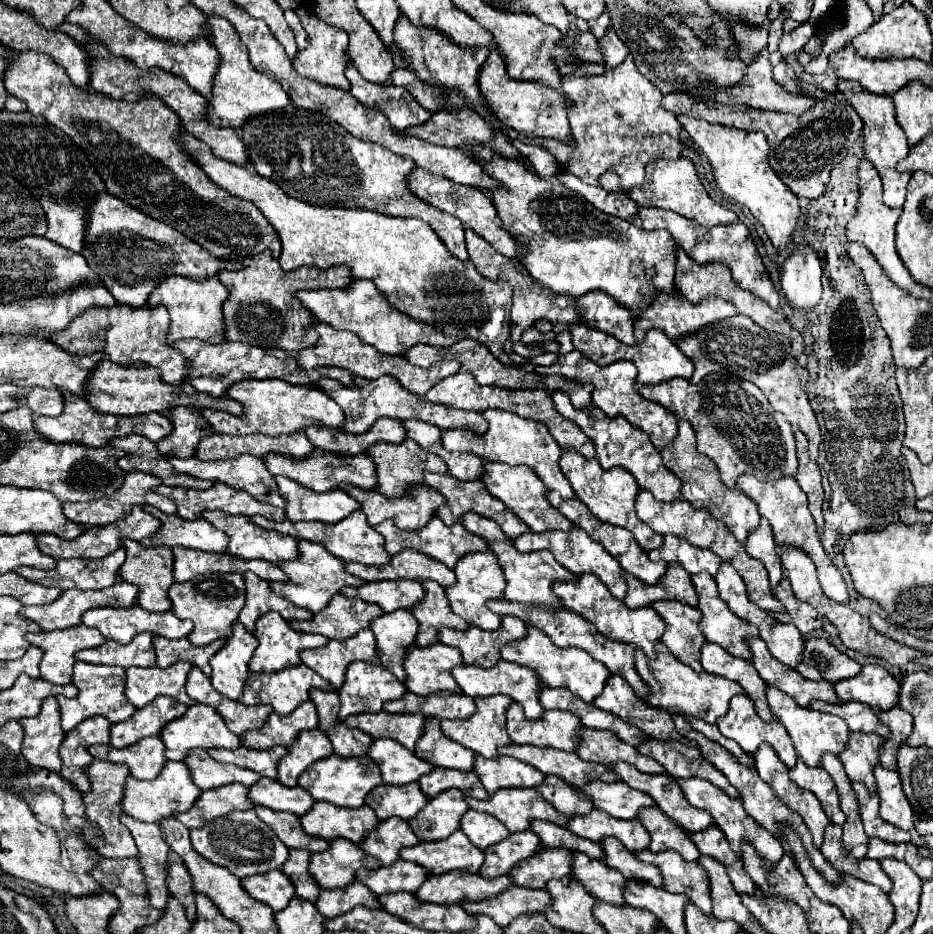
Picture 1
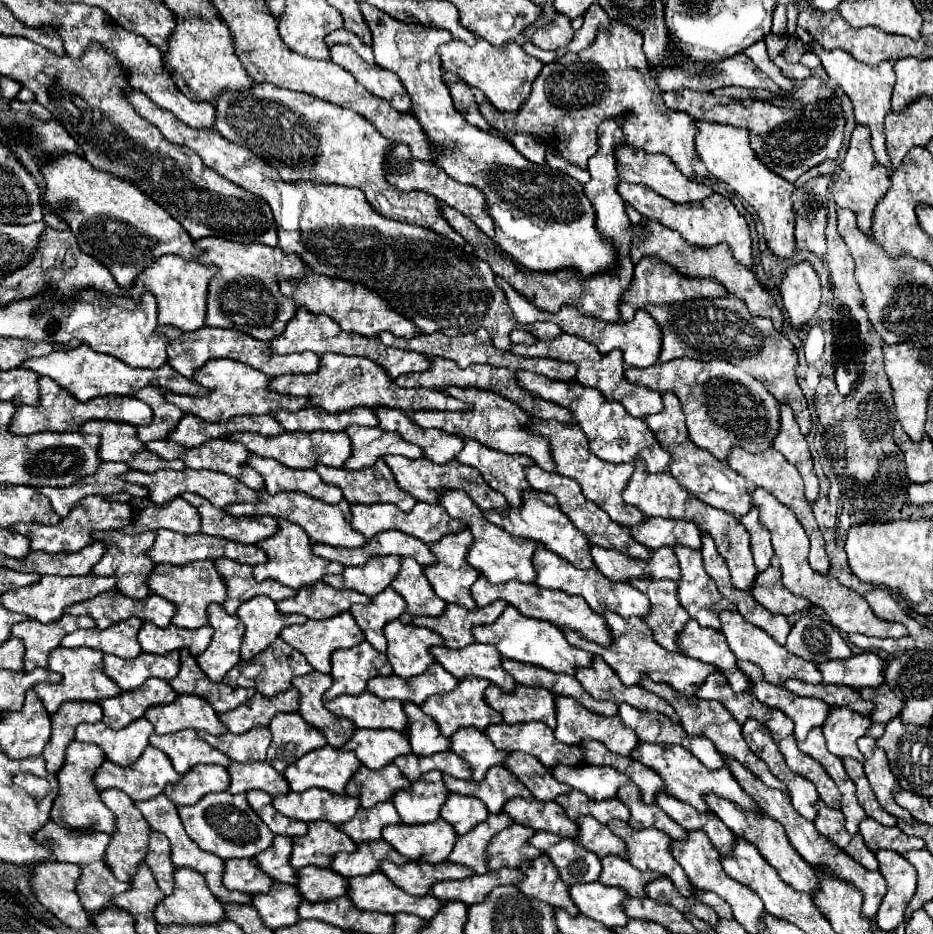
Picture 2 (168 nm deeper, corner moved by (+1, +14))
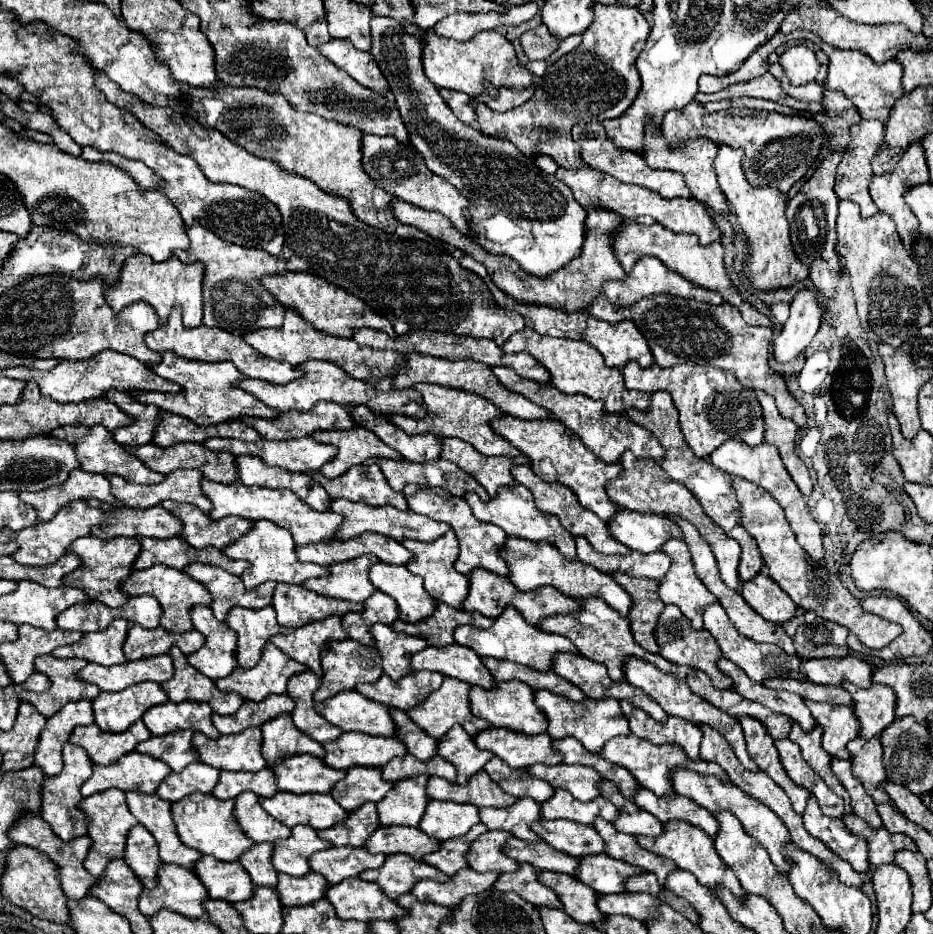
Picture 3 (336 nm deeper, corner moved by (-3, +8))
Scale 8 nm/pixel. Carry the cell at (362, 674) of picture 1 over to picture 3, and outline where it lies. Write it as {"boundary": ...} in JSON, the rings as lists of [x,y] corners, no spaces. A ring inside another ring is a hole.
{"boundary":[[[342,640],[340,644],[324,648],[324,656],[322,656],[324,676],[320,680],[320,688],[314,694],[314,700],[322,702],[336,696],[336,692],[354,690],[354,686],[360,682],[376,682],[382,676],[382,662],[380,662],[380,656],[376,654],[378,654],[376,648],[362,646],[354,640]]]}

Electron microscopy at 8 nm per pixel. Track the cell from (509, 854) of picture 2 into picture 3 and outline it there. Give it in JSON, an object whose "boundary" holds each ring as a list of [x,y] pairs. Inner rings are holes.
{"boundary":[[[490,830],[478,836],[468,850],[468,866],[476,872],[514,872],[518,862],[502,852],[504,842],[510,838],[508,832]]]}

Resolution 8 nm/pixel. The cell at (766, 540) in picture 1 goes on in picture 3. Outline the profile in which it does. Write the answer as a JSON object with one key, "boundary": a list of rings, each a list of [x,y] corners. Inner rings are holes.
{"boundary":[[[736,526],[728,532],[728,536],[732,536],[734,540],[740,542],[742,546],[742,556],[740,556],[740,580],[746,582],[746,580],[752,580],[760,568],[762,568],[762,556],[760,556],[760,550],[756,546],[756,540],[752,540],[752,536],[748,536],[748,532],[742,528],[742,526]]]}

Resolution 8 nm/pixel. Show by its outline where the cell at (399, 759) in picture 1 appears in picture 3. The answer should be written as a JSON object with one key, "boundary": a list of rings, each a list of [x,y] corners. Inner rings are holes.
{"boundary":[[[348,732],[332,742],[322,744],[326,750],[324,764],[336,770],[350,766],[374,766],[380,768],[394,756],[404,756],[406,748],[398,738],[368,736],[360,732]]]}

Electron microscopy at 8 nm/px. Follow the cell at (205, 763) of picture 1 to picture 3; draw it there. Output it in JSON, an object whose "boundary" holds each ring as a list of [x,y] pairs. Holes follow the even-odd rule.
{"boundary":[[[192,730],[170,732],[164,736],[150,736],[148,740],[136,746],[136,752],[166,762],[172,768],[172,772],[180,772],[190,762],[198,760],[196,752],[192,752]]]}

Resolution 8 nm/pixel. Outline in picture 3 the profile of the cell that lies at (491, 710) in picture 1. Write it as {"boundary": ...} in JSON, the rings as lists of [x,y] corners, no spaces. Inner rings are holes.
{"boundary":[[[444,678],[444,684],[432,694],[432,696],[426,696],[420,704],[416,704],[416,708],[410,708],[406,710],[406,714],[432,738],[440,738],[444,736],[444,732],[448,728],[452,728],[454,724],[460,724],[470,736],[474,736],[476,732],[480,730],[486,730],[490,724],[482,718],[476,718],[472,712],[470,712],[470,698],[468,698],[468,690],[470,690],[470,684],[464,684],[460,680],[454,680],[454,678]]]}

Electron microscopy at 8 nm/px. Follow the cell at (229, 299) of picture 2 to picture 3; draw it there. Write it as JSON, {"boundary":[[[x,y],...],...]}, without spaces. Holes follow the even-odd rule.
{"boundary":[[[200,224],[186,226],[186,234],[190,238],[190,248],[176,250],[172,254],[182,262],[198,260],[204,264],[204,326],[224,328],[226,332],[236,332],[238,336],[252,328],[282,326],[284,306],[272,298],[260,282],[262,276],[286,272],[286,262],[282,258],[274,258],[264,250],[224,242]]]}

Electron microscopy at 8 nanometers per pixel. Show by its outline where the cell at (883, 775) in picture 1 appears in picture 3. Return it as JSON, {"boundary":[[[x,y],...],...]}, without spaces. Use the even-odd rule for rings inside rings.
{"boundary":[[[856,738],[848,744],[850,762],[852,762],[852,774],[862,782],[866,792],[876,802],[890,802],[884,798],[882,782],[886,780],[886,770],[882,764],[882,744],[878,738],[864,740]]]}

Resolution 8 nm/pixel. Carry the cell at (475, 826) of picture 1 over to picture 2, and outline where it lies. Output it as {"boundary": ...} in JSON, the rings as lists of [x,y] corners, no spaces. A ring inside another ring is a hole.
{"boundary":[[[450,794],[440,814],[454,826],[458,834],[468,834],[468,830],[488,818],[488,808],[484,806],[484,802],[480,802],[480,798]]]}

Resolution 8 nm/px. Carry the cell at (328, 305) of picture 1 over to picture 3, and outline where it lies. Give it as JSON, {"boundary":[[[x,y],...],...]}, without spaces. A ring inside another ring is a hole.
{"boundary":[[[286,272],[286,274],[278,274],[278,276],[264,276],[262,286],[268,288],[268,292],[284,308],[300,310],[300,314],[308,322],[312,322],[318,330],[322,330],[326,334],[340,336],[340,338],[352,338],[352,328],[374,328],[374,330],[382,330],[382,332],[390,334],[392,338],[398,336],[394,332],[392,324],[384,316],[376,314],[370,306],[366,306],[360,298],[346,292],[344,288],[338,288],[338,286],[326,282],[324,278],[312,276],[308,272]]]}

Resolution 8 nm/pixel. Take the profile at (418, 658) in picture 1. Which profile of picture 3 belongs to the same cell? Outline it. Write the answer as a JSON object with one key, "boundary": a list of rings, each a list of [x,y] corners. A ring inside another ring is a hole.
{"boundary":[[[374,624],[370,632],[374,636],[374,648],[382,658],[384,674],[388,674],[392,680],[400,680],[402,676],[410,674],[410,658],[420,652],[426,642],[418,636],[404,636],[400,632],[394,632],[384,624]]]}

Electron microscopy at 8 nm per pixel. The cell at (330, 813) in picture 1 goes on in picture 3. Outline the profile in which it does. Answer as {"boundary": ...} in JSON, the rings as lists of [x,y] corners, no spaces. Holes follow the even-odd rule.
{"boundary":[[[276,792],[272,798],[260,798],[264,810],[288,828],[296,824],[308,824],[316,830],[330,828],[342,822],[348,812],[330,794],[304,794]]]}

